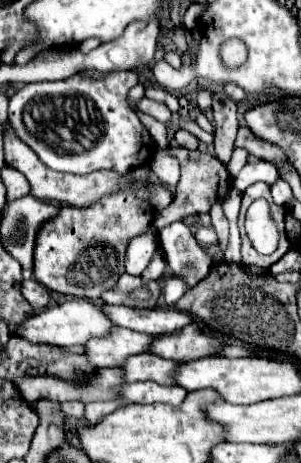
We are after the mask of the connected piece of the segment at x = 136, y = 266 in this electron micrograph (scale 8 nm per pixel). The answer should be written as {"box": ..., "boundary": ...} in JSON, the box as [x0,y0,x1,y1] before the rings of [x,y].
{"box":[125,227,157,275],"boundary":[[[149,227],[145,233],[141,233],[129,241],[127,259],[125,259],[127,273],[141,275],[145,271],[145,267],[151,263],[155,251],[157,251],[157,237],[155,237],[153,227]]]}

